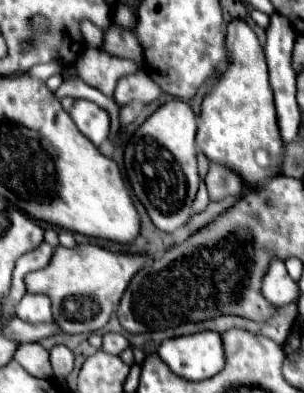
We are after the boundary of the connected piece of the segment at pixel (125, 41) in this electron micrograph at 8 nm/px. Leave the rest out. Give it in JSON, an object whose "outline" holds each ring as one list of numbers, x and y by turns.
{"outline":[[111,25,111,29,105,33,107,43,103,45,103,49,115,57,123,57,129,61,135,61,139,65,145,63,145,55,143,55,143,47,139,43,139,39,135,37,133,31,127,31,119,25]]}

